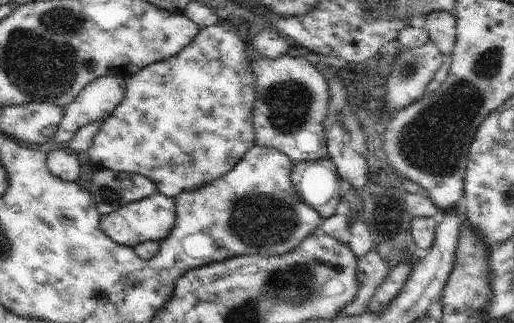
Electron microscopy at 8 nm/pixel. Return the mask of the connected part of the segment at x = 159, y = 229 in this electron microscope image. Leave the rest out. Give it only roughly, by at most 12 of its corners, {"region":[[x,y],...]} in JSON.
{"region":[[158,192],[101,216],[119,244],[161,242],[171,233],[175,199]]}

